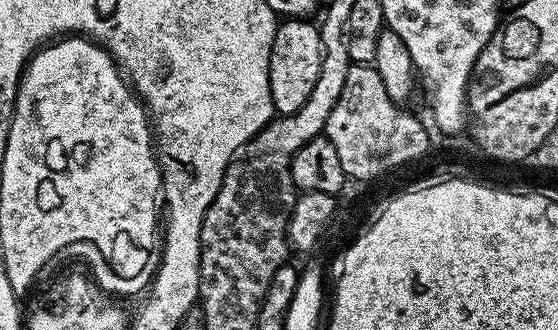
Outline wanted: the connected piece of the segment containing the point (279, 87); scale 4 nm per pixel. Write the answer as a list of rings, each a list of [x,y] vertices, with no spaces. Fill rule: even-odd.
[[[289,17],[278,22],[277,32],[271,41],[268,76],[273,110],[277,115],[290,115],[303,109],[303,105],[307,105],[307,97],[311,97],[311,89],[315,89],[315,81],[319,81],[321,28],[316,22],[308,23],[307,20],[305,17]]]

